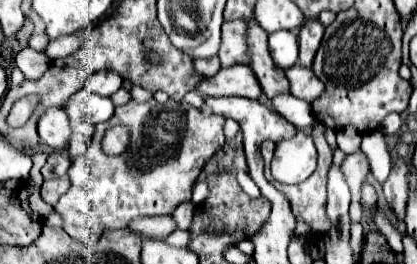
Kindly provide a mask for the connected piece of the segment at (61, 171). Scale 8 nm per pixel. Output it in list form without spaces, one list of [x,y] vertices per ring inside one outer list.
[[[63,150],[59,154],[51,154],[45,162],[45,166],[41,168],[41,174],[45,180],[51,180],[51,178],[65,178],[67,176],[67,170],[71,166],[71,158],[69,158],[69,152]]]

